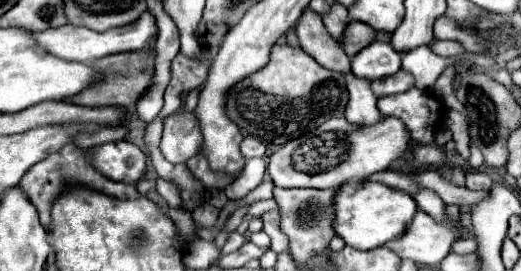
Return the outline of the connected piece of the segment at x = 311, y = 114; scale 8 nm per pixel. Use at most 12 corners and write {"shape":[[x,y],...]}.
{"shape":[[276,43],[226,93],[244,135],[284,145],[342,117],[342,73]]}

